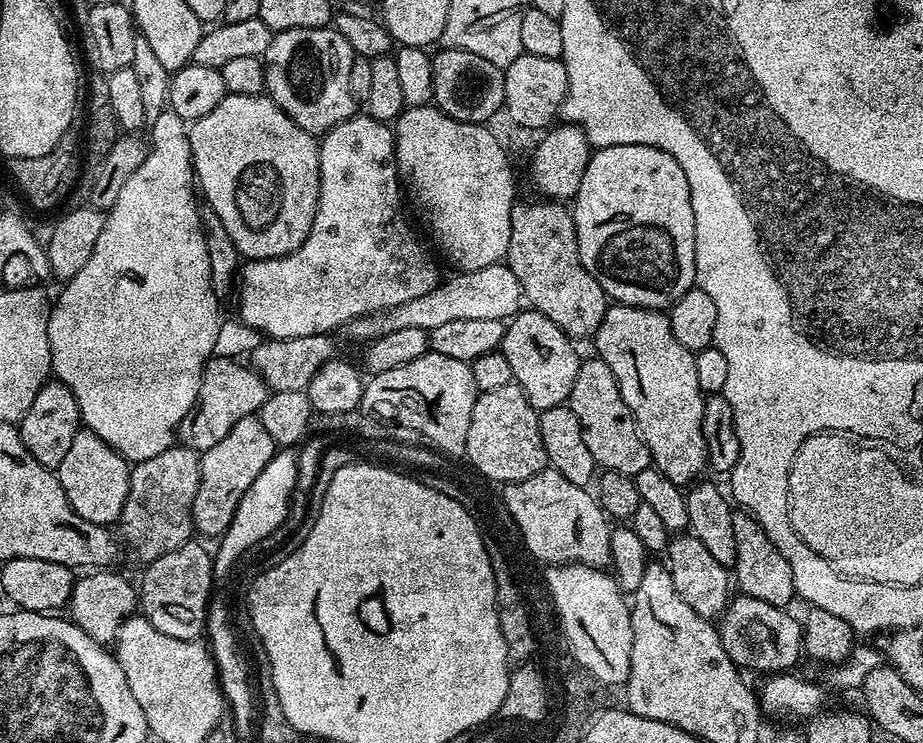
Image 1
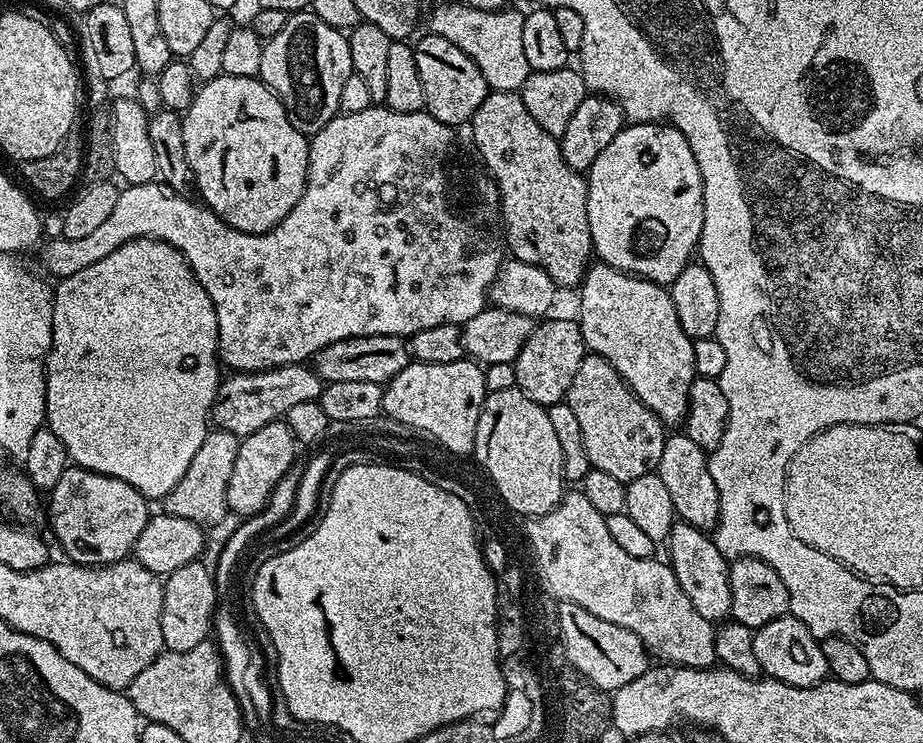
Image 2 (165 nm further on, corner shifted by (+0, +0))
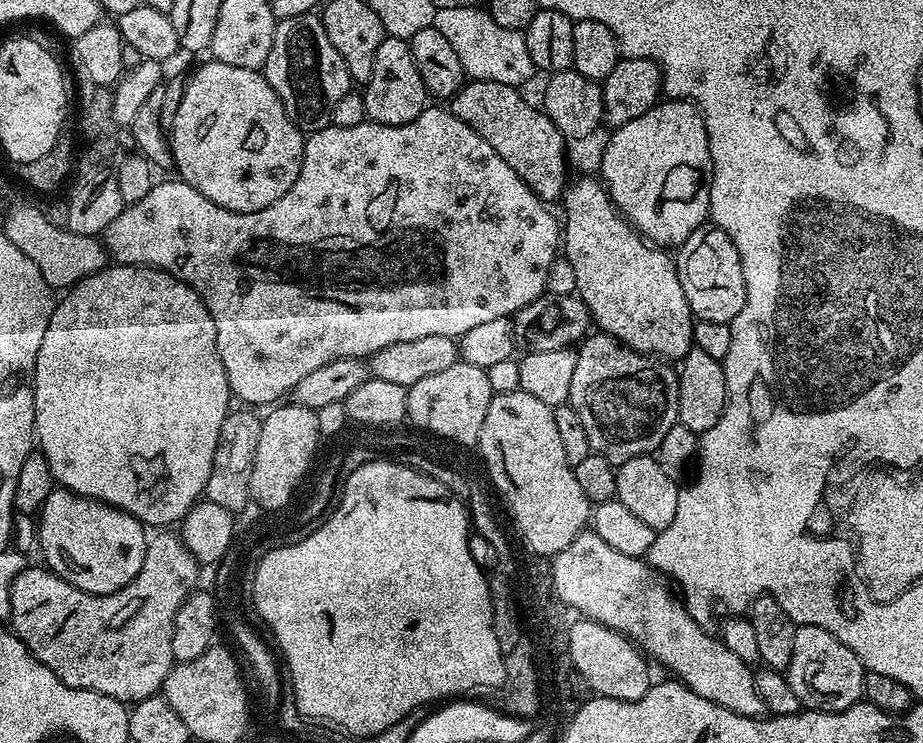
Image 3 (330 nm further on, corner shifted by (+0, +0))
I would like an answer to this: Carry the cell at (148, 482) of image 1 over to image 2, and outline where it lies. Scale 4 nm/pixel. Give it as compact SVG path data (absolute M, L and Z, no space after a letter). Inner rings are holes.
M209 430L198 454L194 454L194 462L190 462L186 474L182 474L178 486L174 486L171 494L164 497L163 511L201 526L222 523L224 516L229 515L226 486L230 482L230 470L234 470L234 458L238 458L240 441L241 437L229 432Z

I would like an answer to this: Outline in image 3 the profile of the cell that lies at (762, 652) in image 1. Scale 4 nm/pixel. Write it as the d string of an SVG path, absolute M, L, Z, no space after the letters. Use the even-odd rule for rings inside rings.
M802 624L794 634L794 654L790 658L786 675L790 690L798 694L801 705L814 712L841 712L861 703L864 696L864 664L834 634L822 630L822 626Z

